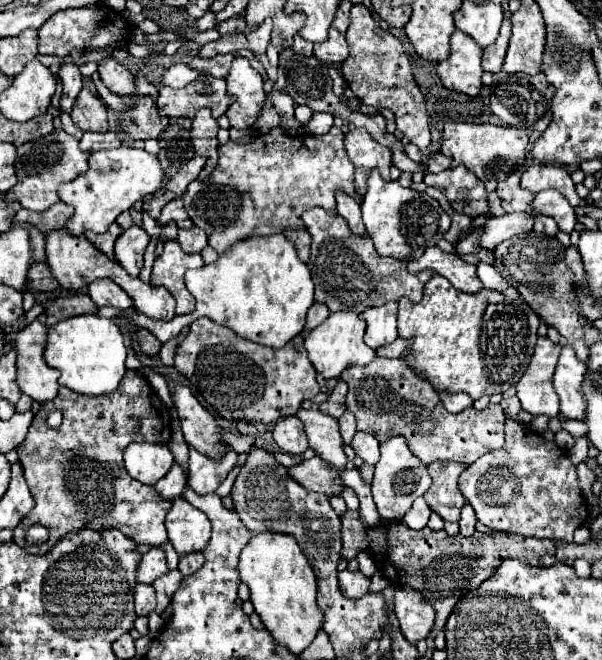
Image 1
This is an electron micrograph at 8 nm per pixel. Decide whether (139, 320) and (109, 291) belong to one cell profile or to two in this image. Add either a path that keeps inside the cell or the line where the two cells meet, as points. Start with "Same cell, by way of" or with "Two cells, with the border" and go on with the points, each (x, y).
Two cells, with the border (97, 308), (110, 306), (119, 310), (126, 310), (133, 306)

